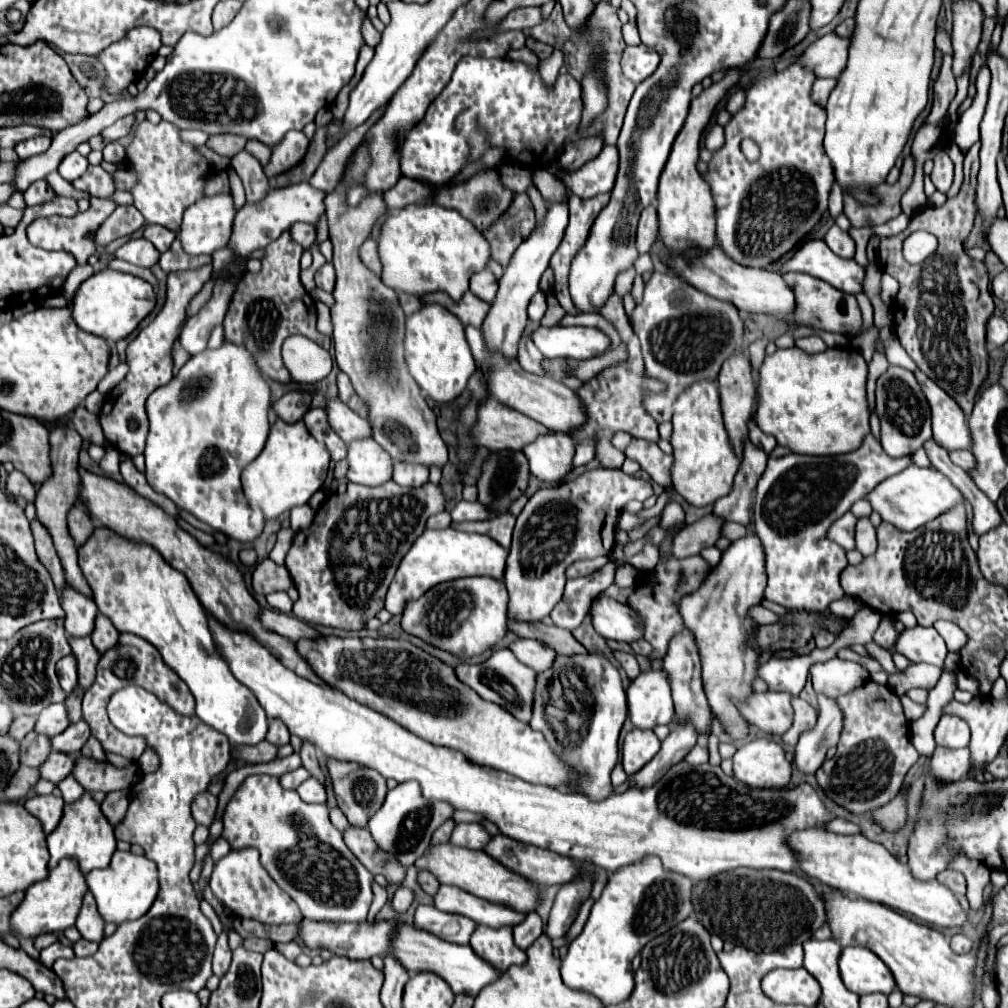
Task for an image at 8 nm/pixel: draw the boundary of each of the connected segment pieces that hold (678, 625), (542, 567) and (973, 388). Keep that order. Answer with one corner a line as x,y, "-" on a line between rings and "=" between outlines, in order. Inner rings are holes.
688,557
688,559
670,559
670,561
664,561
656,567
656,579
650,583
650,585
640,585
628,599
630,607
642,617
644,621
644,639
652,645
654,653
652,653
652,659
662,659
666,655
666,649
668,649
668,641
684,629
684,621
676,609
676,603
696,591
700,587
700,581
704,579
704,575
710,571
708,563
704,563
702,557
=
592,469
584,471
572,481
546,485
538,489
522,513
516,519
514,537
512,537
512,549
506,559
506,573
504,583
510,595
508,603
508,617
518,621
540,621
550,615
552,607
560,601
564,585
566,585
566,567
580,559
596,559
600,555
608,557
614,549
614,529
618,523
618,517
622,513
622,507
628,501
646,501
652,497
652,485
646,479
638,479
632,475
626,475
620,469
=
976,143
964,159
964,183
960,187
960,193
952,199
948,199
942,207
926,207
918,215
912,217
906,231
880,239
880,267
882,271
890,273
900,281
900,291
896,295
894,303
894,327
896,335
902,343
902,347
908,351
908,355
916,361
920,371
924,371
934,383
938,383
962,409
966,415
972,413
976,393
988,373
988,353
984,347
986,337
986,321
994,311
994,301
990,295
990,281
986,273
986,265
982,261
972,261
964,249
962,241
968,237
976,207
974,207
974,189
976,189
976,175
978,175
978,151
980,143
-
912,231
930,231
938,237
938,249
934,257
920,265
910,265
902,257
902,241
-
926,267
938,267
940,273
932,273
932,283
928,281
930,289
920,289
922,277
-
948,279
950,285
952,279
956,281
956,287
942,287

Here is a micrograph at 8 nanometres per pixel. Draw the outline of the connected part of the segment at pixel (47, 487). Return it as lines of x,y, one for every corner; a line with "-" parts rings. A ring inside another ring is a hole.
60,425
56,429
52,429
50,433
50,445
52,445
52,477
42,483
40,491
36,493
36,511
38,511
38,519
46,525
46,529
50,531
52,539
54,539
54,545
56,545
56,551
62,559
62,565
64,565
64,571
66,571
66,577
68,581
72,581
74,589
92,597
92,591
78,567
78,551
74,547
74,541
72,537
68,535
68,529
66,529
66,513
68,509
76,503
76,493
80,489
80,473
78,473
78,453
80,453
80,445
82,445
82,437
78,435
78,431
72,427
72,425

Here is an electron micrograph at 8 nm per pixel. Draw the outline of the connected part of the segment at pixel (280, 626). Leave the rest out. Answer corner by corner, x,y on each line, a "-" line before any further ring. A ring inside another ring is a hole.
264,609
262,615
260,615
260,621
264,623
266,629
276,631
276,633
292,639
292,641
300,641
300,639
320,639
320,637
324,637
322,633
318,633
308,623
304,623
304,621
300,621
296,617
290,617
286,613
272,611
272,609

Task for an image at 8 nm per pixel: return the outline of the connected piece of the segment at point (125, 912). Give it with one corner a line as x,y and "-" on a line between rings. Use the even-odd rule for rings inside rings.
116,851
108,869
94,869
86,875
86,885
98,903
98,913
102,919
106,923
122,925
142,917
152,907
158,895
158,873
150,859
132,855
130,851

